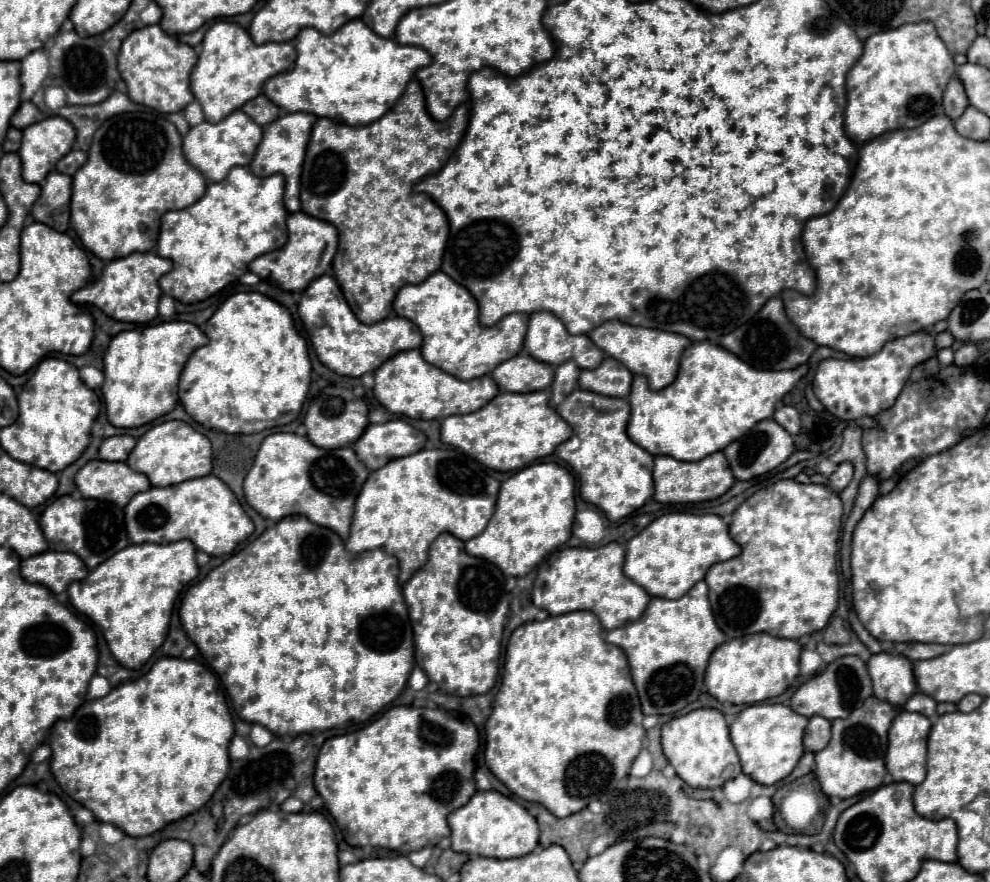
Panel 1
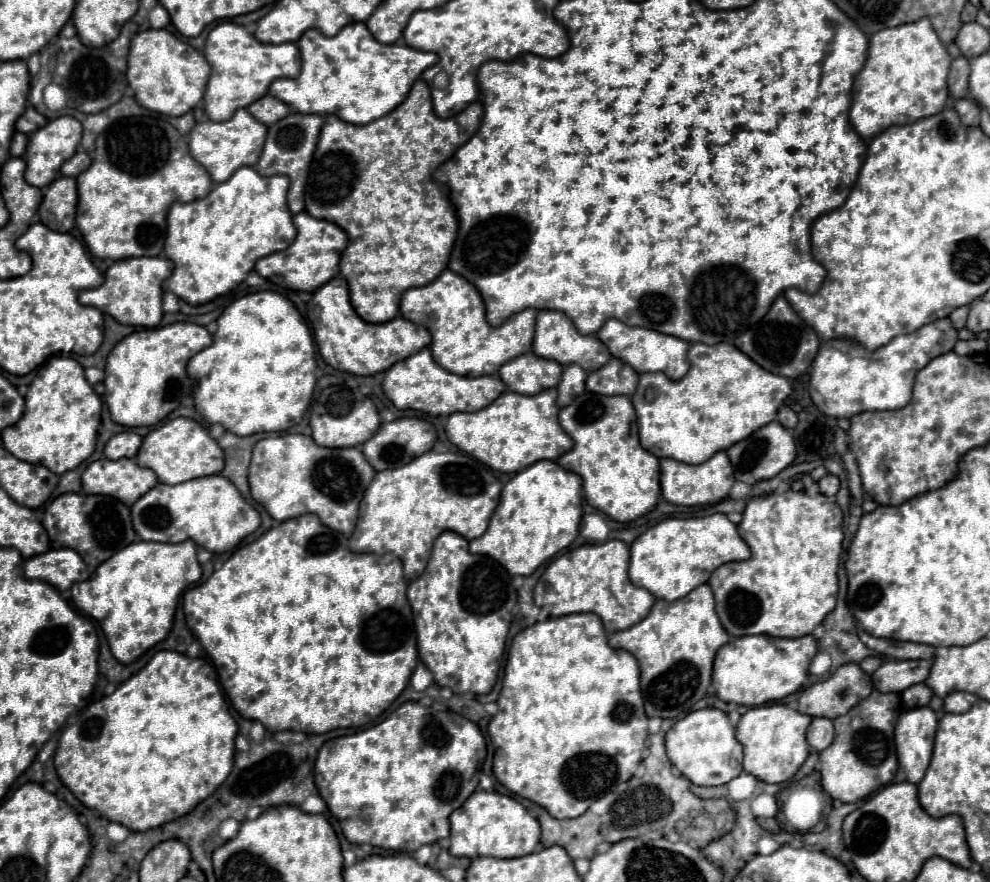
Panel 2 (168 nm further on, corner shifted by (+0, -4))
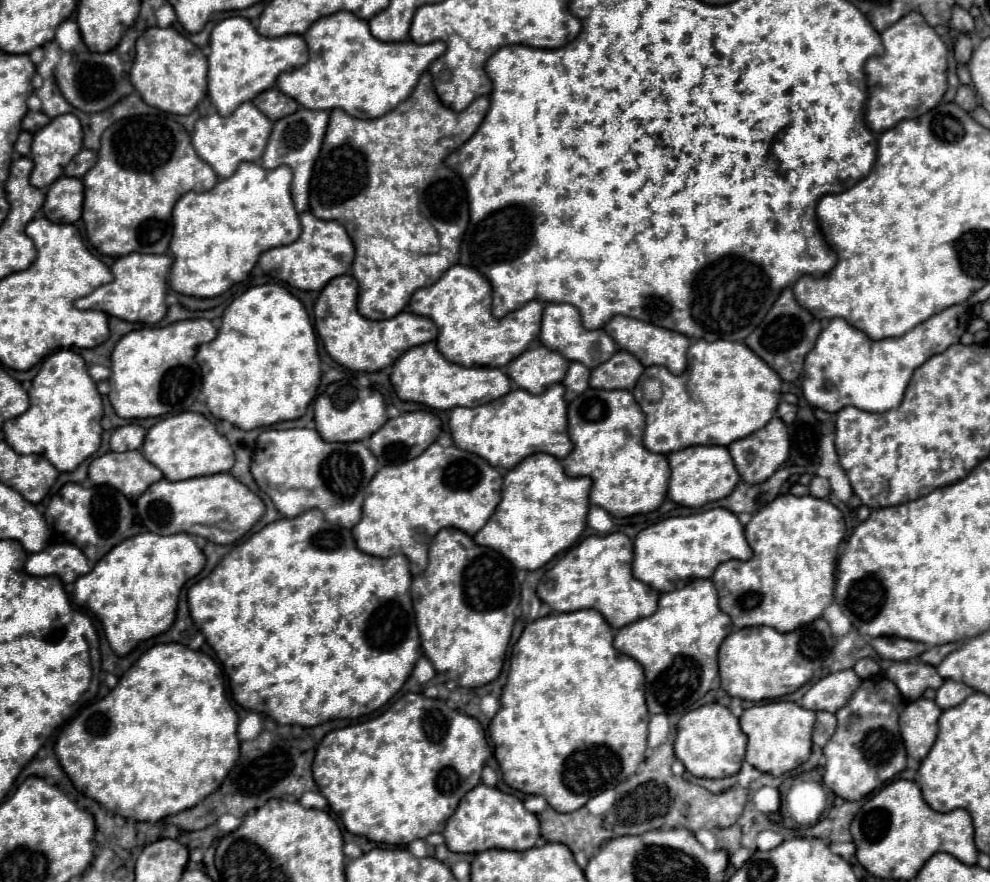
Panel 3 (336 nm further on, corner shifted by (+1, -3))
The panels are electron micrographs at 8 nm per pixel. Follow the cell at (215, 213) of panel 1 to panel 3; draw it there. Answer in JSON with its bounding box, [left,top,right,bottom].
[168,162,300,298]

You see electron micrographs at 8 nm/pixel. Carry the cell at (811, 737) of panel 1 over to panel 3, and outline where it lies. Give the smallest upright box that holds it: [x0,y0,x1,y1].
[812,712,836,746]

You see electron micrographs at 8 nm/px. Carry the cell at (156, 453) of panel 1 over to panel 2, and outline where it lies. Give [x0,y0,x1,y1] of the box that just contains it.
[137,417,225,485]

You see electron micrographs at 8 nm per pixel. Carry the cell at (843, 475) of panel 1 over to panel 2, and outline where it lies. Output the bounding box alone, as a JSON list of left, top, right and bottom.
[819,475,839,495]

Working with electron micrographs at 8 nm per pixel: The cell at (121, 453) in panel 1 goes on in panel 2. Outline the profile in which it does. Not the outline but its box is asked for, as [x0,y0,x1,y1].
[105,431,141,459]

